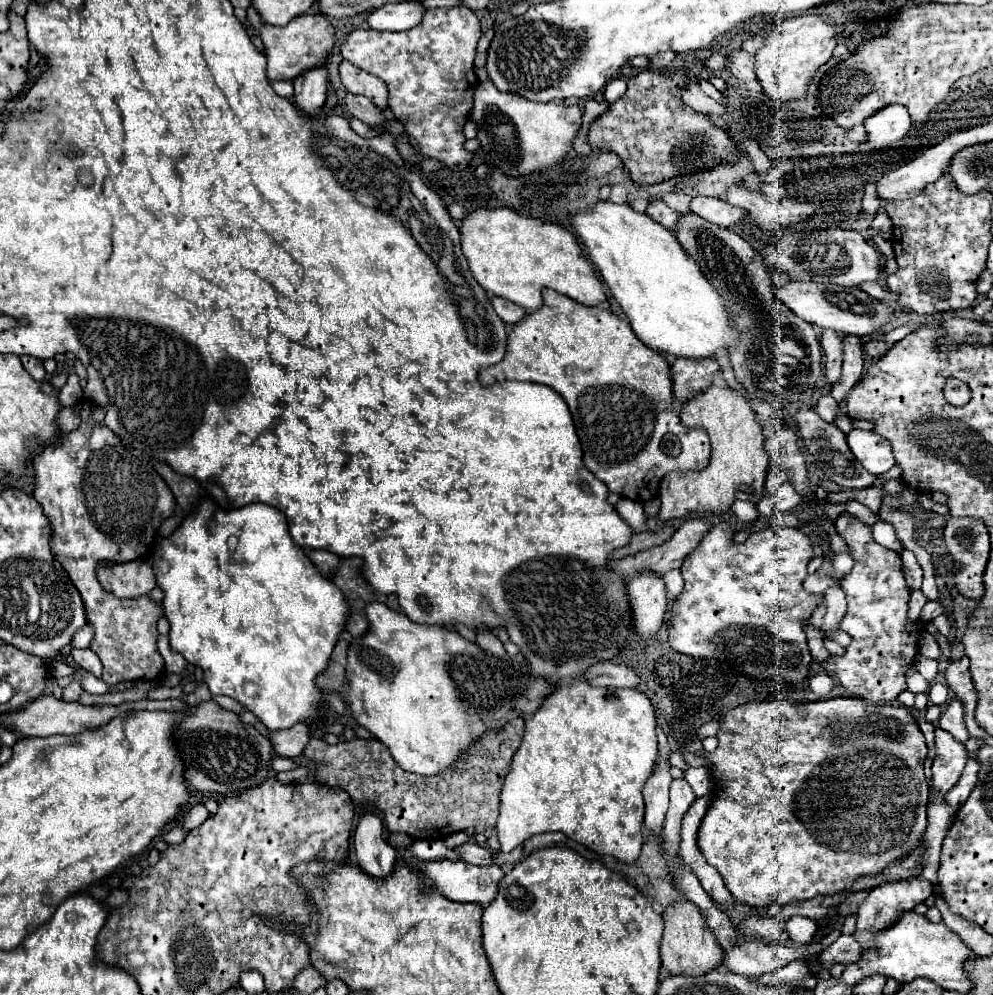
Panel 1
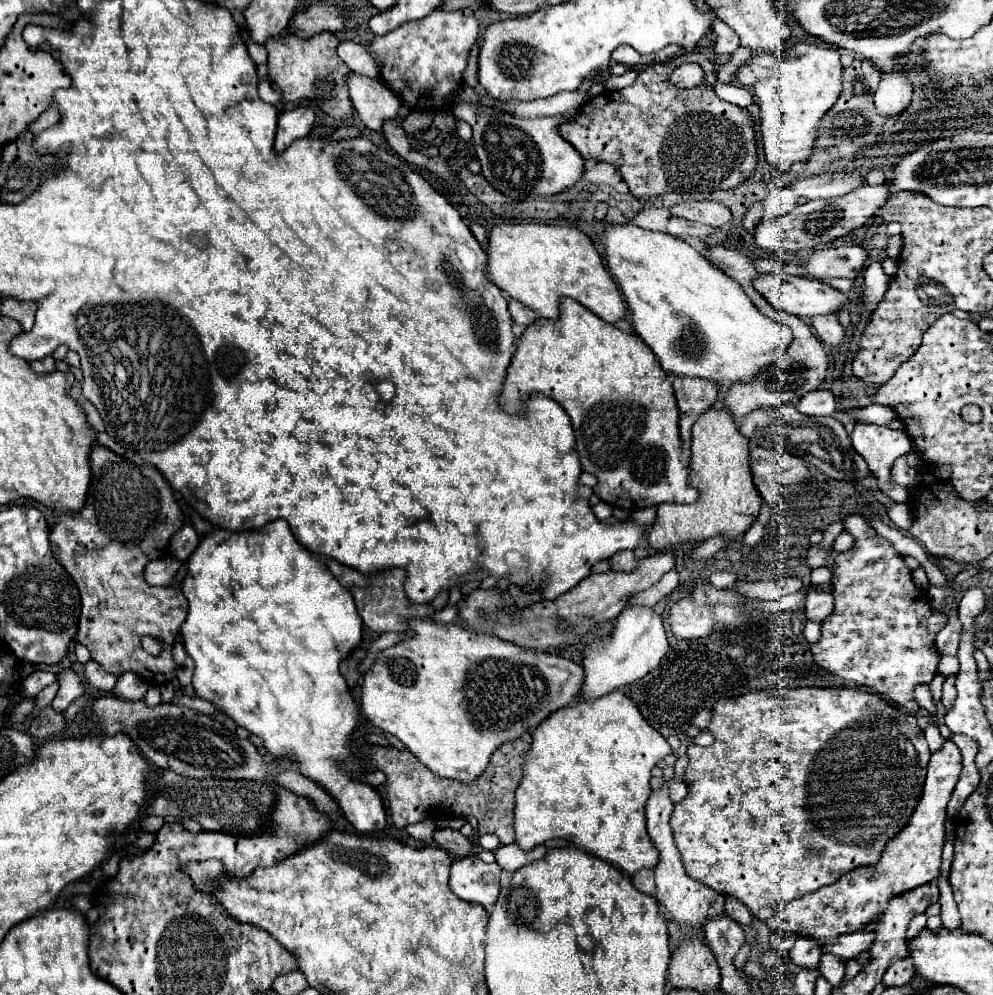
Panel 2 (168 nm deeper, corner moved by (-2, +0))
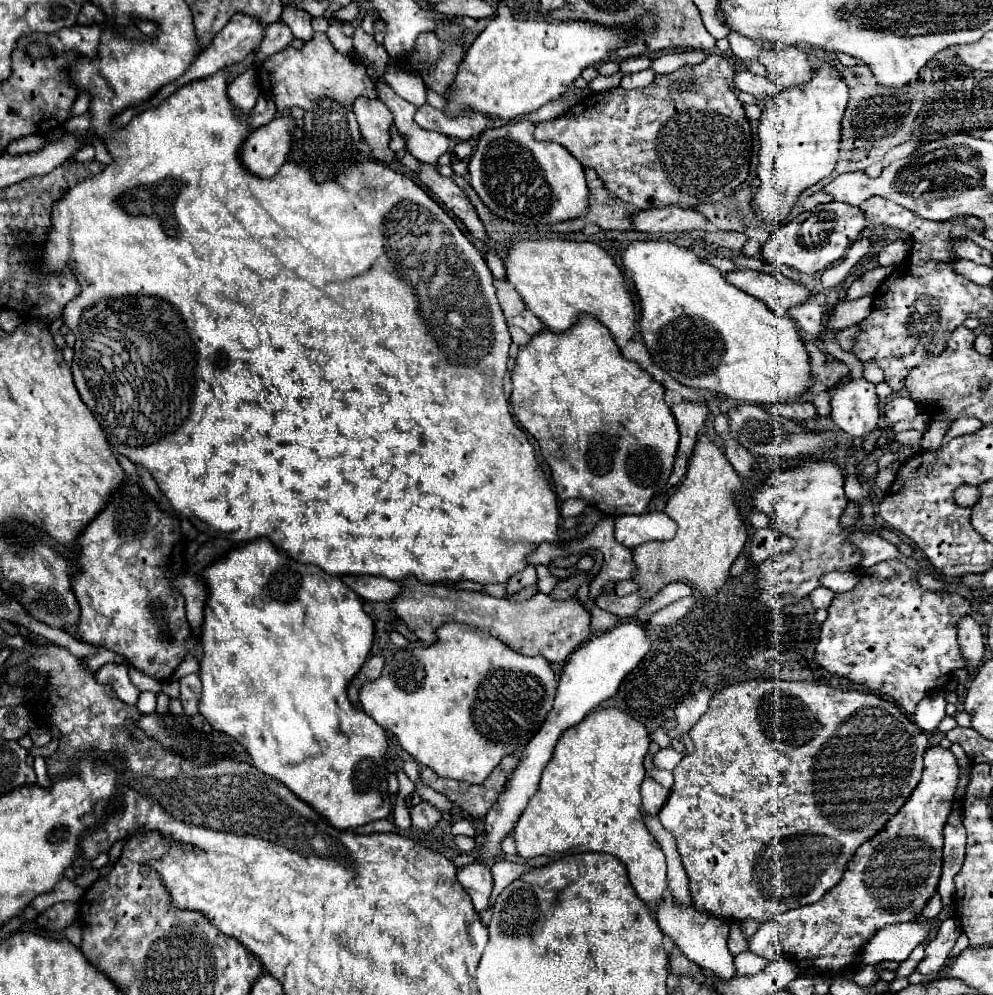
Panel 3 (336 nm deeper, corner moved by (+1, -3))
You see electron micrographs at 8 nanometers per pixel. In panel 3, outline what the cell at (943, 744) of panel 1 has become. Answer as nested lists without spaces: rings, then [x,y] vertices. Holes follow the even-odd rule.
[[[942,746],[928,748],[918,786],[898,814],[886,822],[884,830],[856,850],[840,884],[828,890],[820,902],[790,910],[778,918],[778,955],[792,958],[800,970],[810,968],[816,974],[838,978],[852,968],[858,970],[860,950],[880,928],[916,920],[938,888],[942,874],[942,828],[952,812],[958,776],[958,764],[950,750]]]

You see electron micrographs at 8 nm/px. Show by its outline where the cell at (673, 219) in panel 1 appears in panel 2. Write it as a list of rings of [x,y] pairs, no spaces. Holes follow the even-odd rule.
[[[669,217],[667,221],[667,233],[669,235],[675,235],[675,237],[681,237],[681,239],[691,239],[691,237],[707,237],[711,233],[715,233],[717,229],[711,229],[707,225],[701,225],[701,223],[693,223],[693,221],[687,221],[687,219],[681,219],[681,217]]]

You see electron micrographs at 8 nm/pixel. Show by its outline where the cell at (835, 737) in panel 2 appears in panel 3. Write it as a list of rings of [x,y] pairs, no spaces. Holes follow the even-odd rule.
[[[746,680],[716,692],[704,716],[690,728],[694,752],[686,754],[672,770],[674,786],[658,818],[666,830],[676,836],[678,852],[682,856],[686,874],[690,878],[690,892],[696,910],[728,922],[756,920],[760,924],[776,920],[780,914],[820,900],[832,886],[836,886],[854,856],[856,848],[878,834],[884,824],[902,808],[922,776],[922,754],[928,746],[926,734],[890,700],[876,698],[870,702],[870,692],[853,688],[834,688],[818,681],[791,682],[784,680]]]

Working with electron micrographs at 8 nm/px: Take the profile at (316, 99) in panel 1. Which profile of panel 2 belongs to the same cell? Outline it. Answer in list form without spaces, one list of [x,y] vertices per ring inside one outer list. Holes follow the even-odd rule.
[[[295,107],[291,111],[283,111],[277,123],[277,137],[275,137],[275,151],[283,151],[295,139],[305,137],[315,123],[315,109],[313,107]]]

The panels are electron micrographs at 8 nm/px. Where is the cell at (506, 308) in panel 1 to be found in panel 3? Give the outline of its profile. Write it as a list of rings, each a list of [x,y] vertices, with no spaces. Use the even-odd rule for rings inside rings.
[[[524,310],[522,314],[518,314],[510,324],[514,324],[514,326],[526,330],[530,336],[534,336],[534,334],[538,334],[538,332],[542,332],[542,330],[546,328],[530,310]]]

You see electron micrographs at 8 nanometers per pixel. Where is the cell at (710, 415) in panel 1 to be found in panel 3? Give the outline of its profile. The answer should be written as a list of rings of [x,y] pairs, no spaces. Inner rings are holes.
[[[702,434],[696,442],[694,456],[689,462],[686,478],[676,494],[668,498],[666,514],[678,524],[672,542],[648,542],[640,544],[632,552],[636,566],[632,580],[638,582],[638,594],[644,600],[654,598],[670,582],[690,582],[702,596],[714,596],[728,580],[730,566],[746,544],[746,522],[742,520],[734,496],[742,490],[742,480],[726,460],[724,452]]]

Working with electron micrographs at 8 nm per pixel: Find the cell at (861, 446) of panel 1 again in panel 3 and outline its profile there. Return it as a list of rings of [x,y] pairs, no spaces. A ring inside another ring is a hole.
[[[846,378],[832,386],[832,422],[854,438],[872,432],[880,417],[874,384],[866,378]]]

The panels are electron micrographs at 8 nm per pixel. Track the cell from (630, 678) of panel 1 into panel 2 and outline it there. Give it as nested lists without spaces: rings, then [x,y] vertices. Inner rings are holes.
[[[421,617],[407,619],[407,633],[409,637],[383,649],[363,675],[361,713],[375,727],[403,741],[417,761],[439,777],[459,781],[477,779],[501,743],[533,731],[553,711],[575,703],[581,695],[585,671],[571,659],[527,651],[485,631],[467,631],[451,623]]]

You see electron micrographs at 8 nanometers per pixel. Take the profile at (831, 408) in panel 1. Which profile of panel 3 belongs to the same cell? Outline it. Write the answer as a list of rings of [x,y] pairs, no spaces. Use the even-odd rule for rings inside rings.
[[[796,402],[796,404],[784,404],[784,406],[762,406],[762,408],[774,416],[790,418],[796,422],[816,418],[816,408],[810,402]]]

